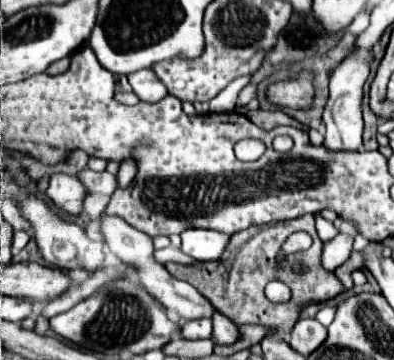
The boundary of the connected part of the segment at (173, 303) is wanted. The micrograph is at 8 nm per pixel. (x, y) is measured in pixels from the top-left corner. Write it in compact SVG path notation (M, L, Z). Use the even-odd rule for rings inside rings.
M108 215L100 217L100 229L102 229L102 235L104 235L104 241L106 241L108 249L122 263L126 263L126 265L136 269L140 283L148 289L148 293L154 293L154 297L158 297L158 301L162 301L162 305L166 309L178 313L178 317L182 321L210 319L214 315L214 307L208 303L208 299L204 295L200 295L192 285L174 279L170 273L166 273L166 267L154 259L154 245L152 245L152 239L146 233L130 227L120 217L108 217Z

